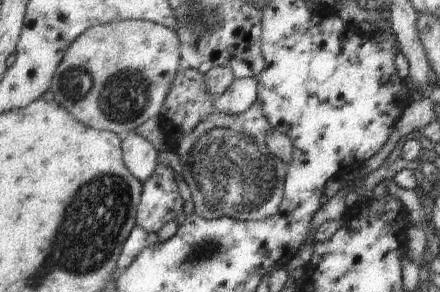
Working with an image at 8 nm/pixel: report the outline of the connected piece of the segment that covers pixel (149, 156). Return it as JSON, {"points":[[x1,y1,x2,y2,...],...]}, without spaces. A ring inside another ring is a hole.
{"points":[[134,130,121,140,124,164,141,183,148,180,158,166,158,151]]}

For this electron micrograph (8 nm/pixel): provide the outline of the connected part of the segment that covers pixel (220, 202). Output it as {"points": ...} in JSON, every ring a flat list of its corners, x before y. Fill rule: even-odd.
{"points":[[260,100,239,115,217,112,204,118,190,134,180,135,180,140,173,145,182,164,183,179,191,190,191,199,196,214,205,219,229,217,236,221,258,221,274,216,280,208,284,196,286,163,274,156,266,144,268,130,272,130,266,116,262,114]]}

